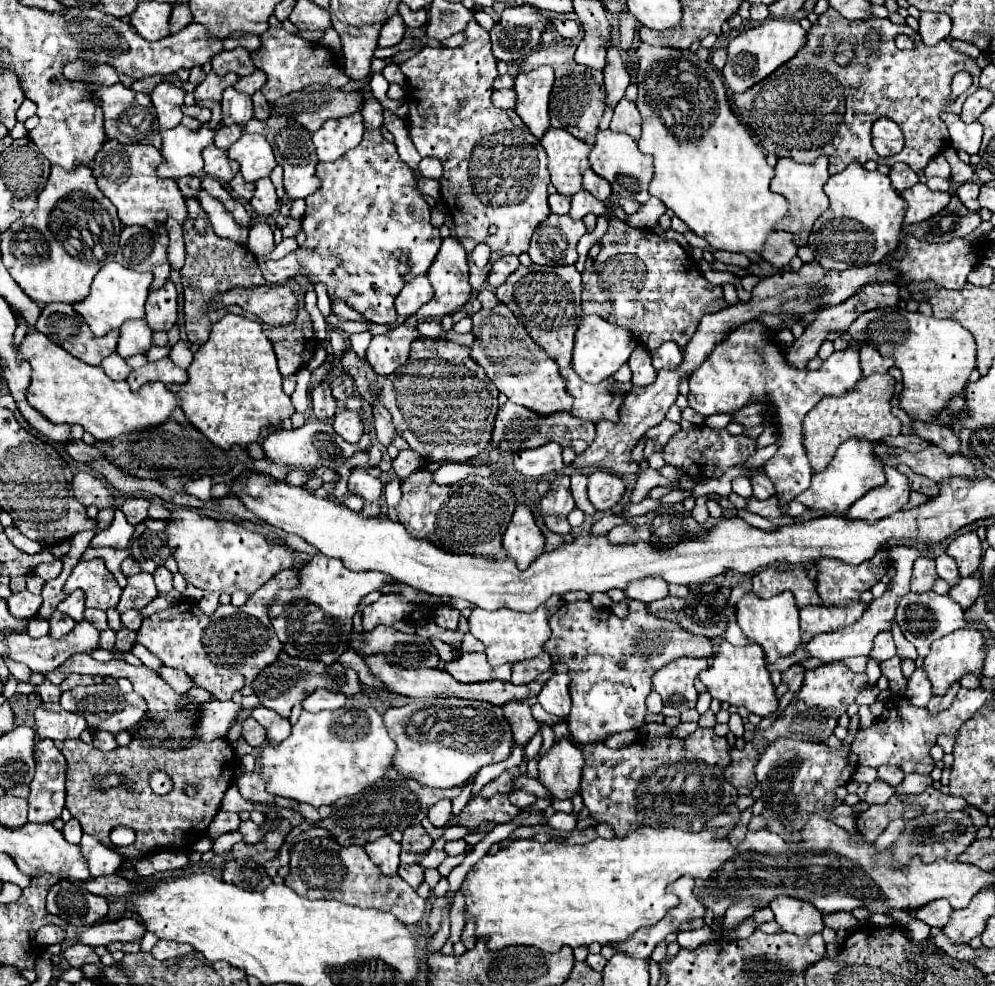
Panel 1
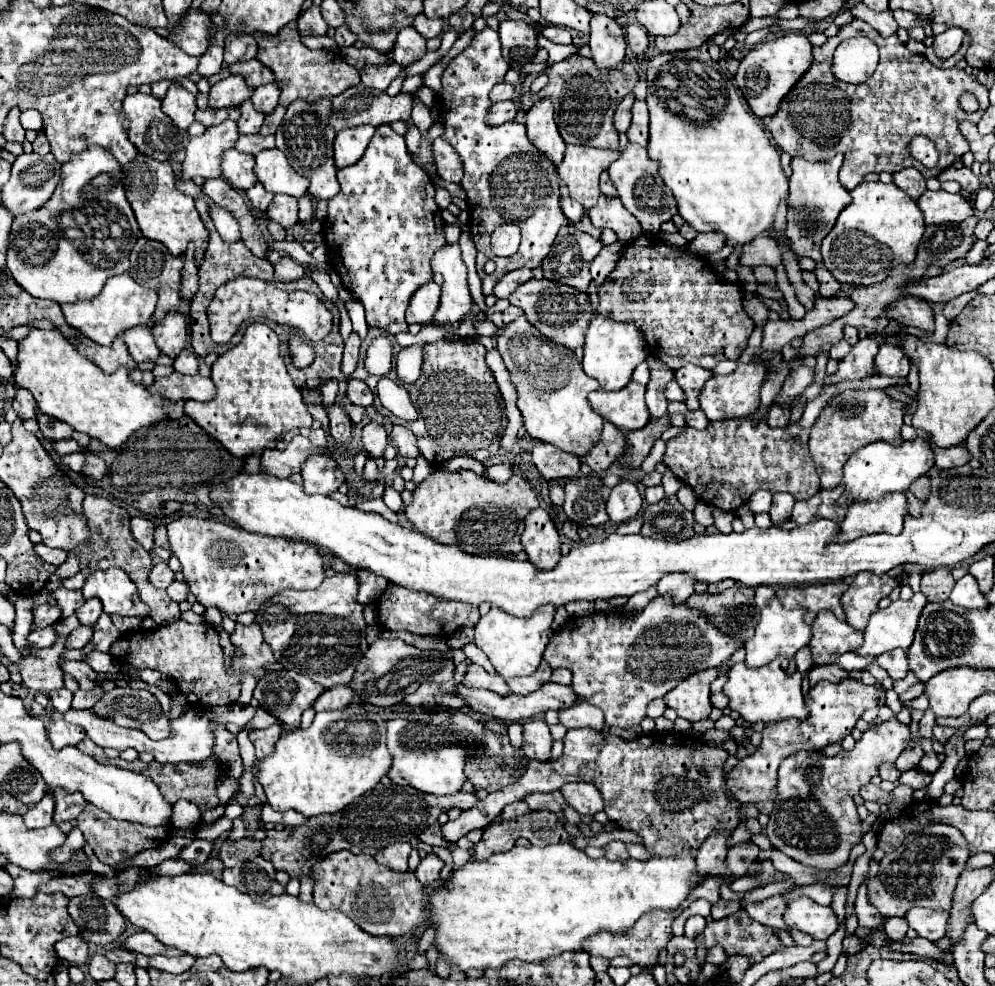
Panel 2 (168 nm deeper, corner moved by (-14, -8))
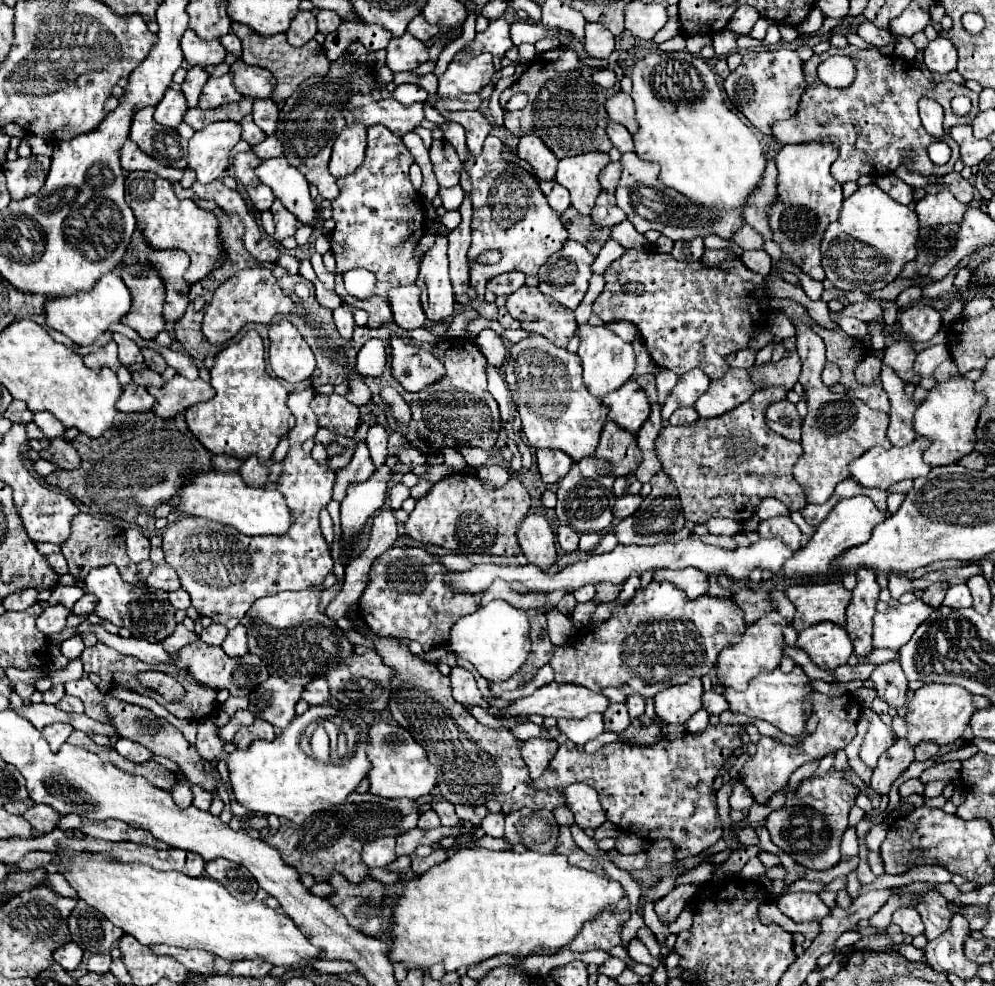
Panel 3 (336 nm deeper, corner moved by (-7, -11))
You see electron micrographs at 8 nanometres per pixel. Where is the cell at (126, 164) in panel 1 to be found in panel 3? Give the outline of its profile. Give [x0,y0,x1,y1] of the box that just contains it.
[125,171,225,283]

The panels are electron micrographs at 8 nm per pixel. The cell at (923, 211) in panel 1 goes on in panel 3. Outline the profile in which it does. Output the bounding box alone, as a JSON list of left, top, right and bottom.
[915,189,967,227]

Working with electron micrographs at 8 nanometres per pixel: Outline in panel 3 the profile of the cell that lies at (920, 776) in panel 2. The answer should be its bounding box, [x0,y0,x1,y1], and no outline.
[921,761,961,783]

